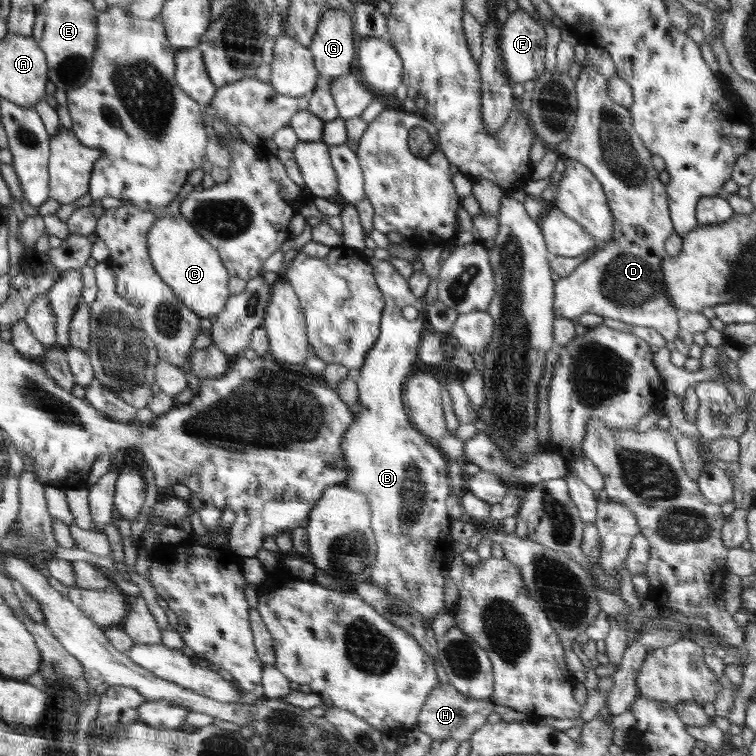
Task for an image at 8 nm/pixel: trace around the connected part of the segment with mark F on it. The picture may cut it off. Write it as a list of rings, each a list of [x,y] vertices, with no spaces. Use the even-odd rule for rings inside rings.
[[[511,6],[510,17],[500,27],[499,47],[504,59],[505,71],[512,84],[535,81],[545,70],[546,32],[543,26],[522,9]]]

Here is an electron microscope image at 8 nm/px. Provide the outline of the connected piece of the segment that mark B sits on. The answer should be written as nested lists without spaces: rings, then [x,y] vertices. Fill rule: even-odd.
[[[389,260],[376,261],[373,271],[376,284],[383,294],[385,307],[378,338],[368,352],[364,366],[355,374],[360,410],[356,412],[356,420],[350,424],[340,443],[348,469],[344,483],[352,491],[362,493],[370,505],[370,526],[374,533],[376,550],[369,582],[386,591],[387,595],[408,603],[432,624],[437,612],[444,608],[446,559],[450,556],[455,542],[450,534],[451,519],[448,518],[446,507],[446,499],[453,492],[447,471],[448,458],[438,446],[413,427],[402,402],[406,378],[412,374],[412,366],[418,360],[419,344],[426,332],[424,322],[427,320],[428,305],[424,298],[419,299],[412,294],[408,279],[396,270]],[[404,306],[414,306],[418,310],[415,320],[407,320],[402,315]]]

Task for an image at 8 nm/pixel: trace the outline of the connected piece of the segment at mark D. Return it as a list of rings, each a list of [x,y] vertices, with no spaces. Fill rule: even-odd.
[[[591,60],[588,66],[588,76],[575,82],[577,111],[574,126],[570,134],[558,142],[556,149],[563,158],[576,160],[590,169],[602,184],[614,219],[614,232],[612,240],[597,248],[574,272],[555,282],[554,316],[577,320],[585,312],[592,312],[634,326],[648,326],[663,336],[660,337],[661,341],[674,341],[680,330],[678,320],[682,313],[667,298],[664,275],[661,273],[661,260],[667,255],[665,240],[675,232],[669,215],[667,188],[658,179],[659,172],[652,162],[653,153],[642,144],[633,129],[630,111],[610,98],[609,81],[598,73]]]

